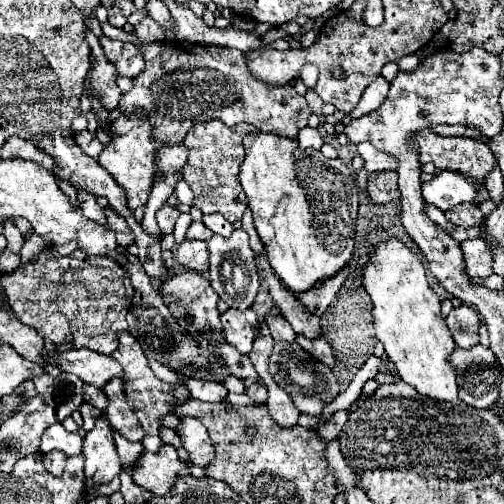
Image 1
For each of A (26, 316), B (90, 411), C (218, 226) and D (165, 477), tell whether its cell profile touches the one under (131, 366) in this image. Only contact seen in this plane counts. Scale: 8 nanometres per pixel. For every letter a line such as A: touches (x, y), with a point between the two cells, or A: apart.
A: touches (118, 340)
B: apart
C: apart
D: touches (153, 451)

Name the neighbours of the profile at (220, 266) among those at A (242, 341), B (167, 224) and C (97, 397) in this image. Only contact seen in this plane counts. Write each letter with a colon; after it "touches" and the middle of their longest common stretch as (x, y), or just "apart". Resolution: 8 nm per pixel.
A: touches (239, 309)
B: apart
C: apart

